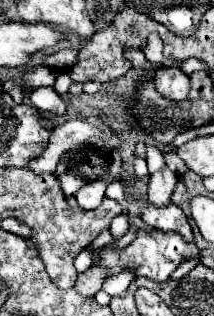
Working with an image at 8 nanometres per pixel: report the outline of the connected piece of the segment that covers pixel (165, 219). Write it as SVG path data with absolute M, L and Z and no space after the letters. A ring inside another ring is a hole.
M144 201L144 211L142 211L140 219L142 219L148 227L152 227L152 229L180 233L184 241L190 241L192 245L196 245L192 227L190 227L190 223L188 223L188 217L186 217L184 211L182 211L178 205L174 205L174 203L170 203L168 207L156 209L154 205L150 205L148 201Z

